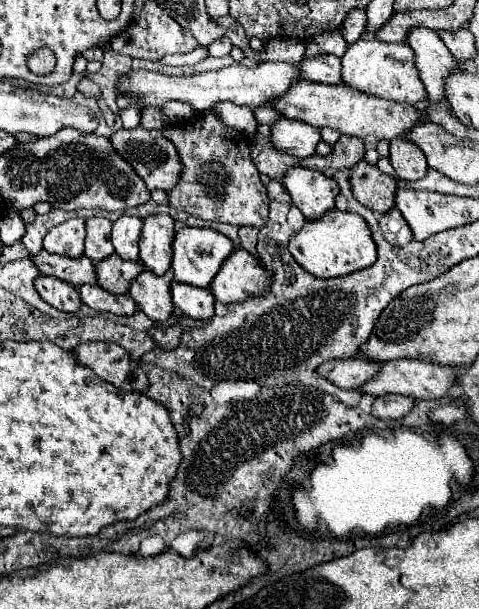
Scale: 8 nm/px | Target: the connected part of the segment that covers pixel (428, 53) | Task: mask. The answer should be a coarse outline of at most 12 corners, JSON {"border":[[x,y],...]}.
{"border":[[412,26],[406,44],[432,102],[462,68],[434,30]]}

